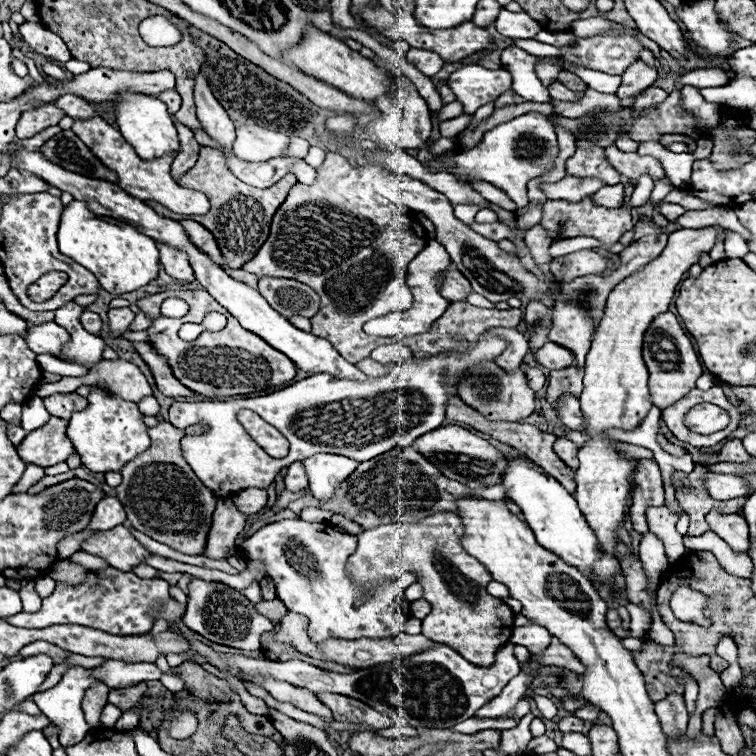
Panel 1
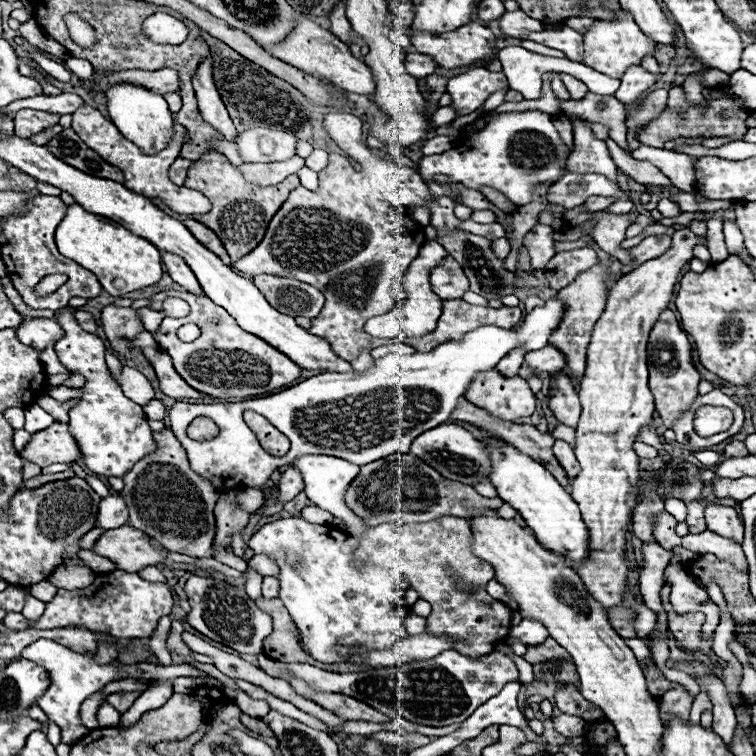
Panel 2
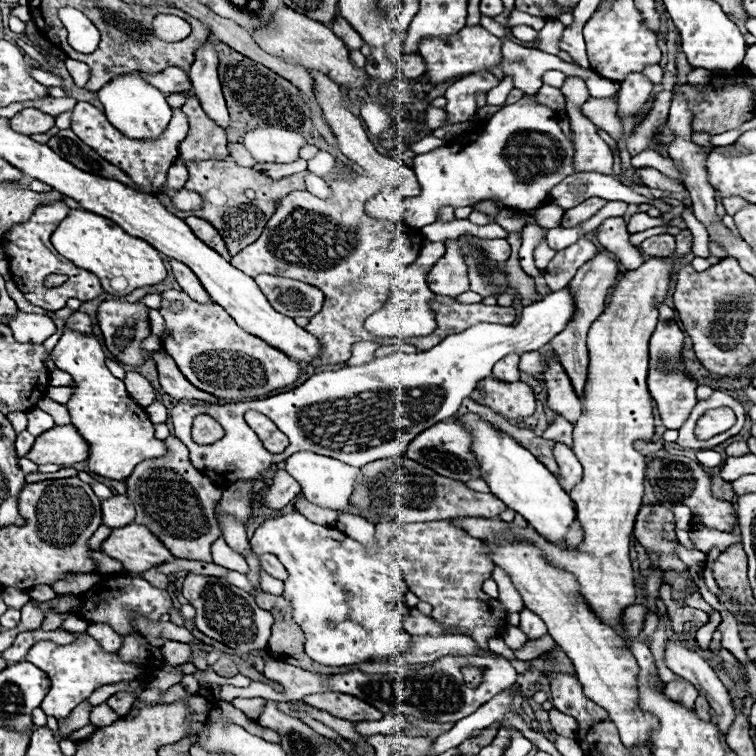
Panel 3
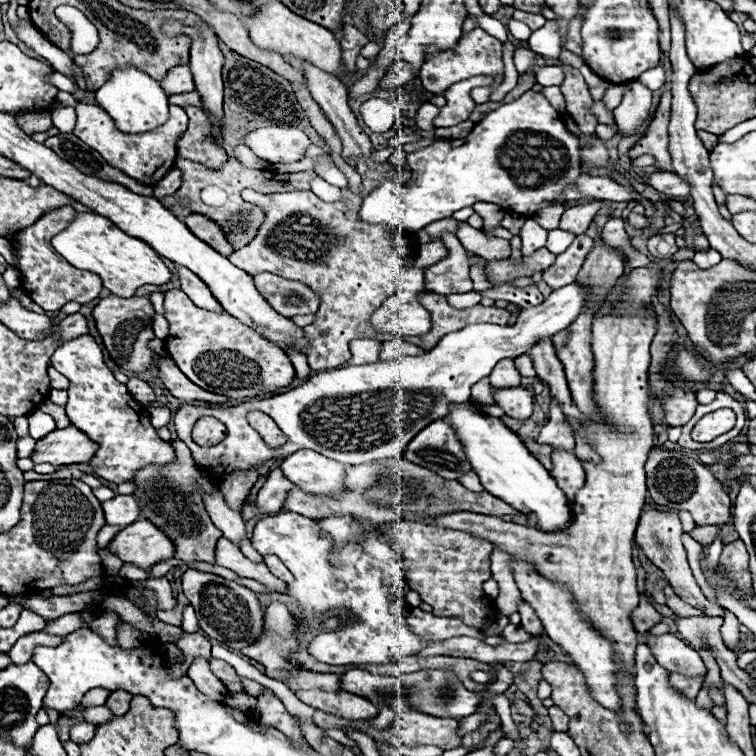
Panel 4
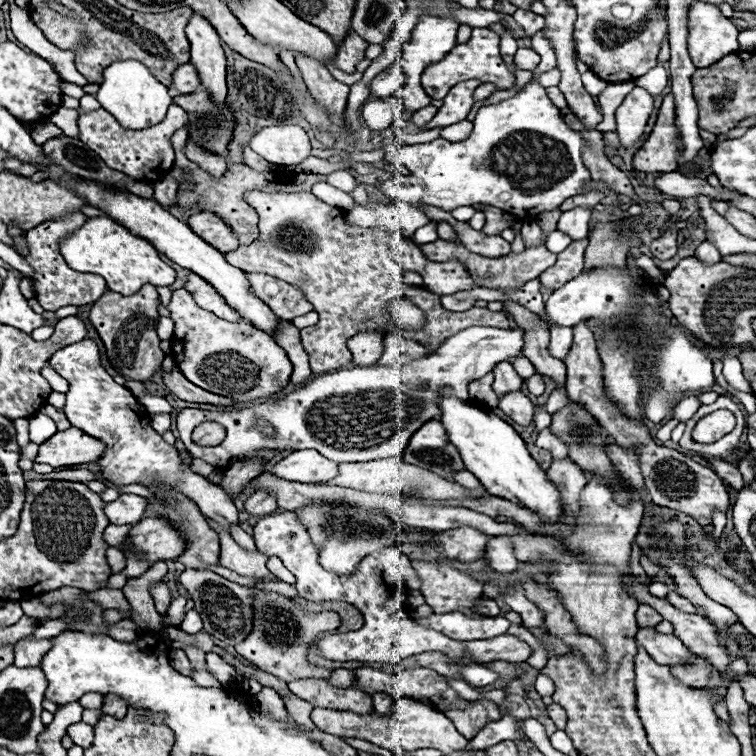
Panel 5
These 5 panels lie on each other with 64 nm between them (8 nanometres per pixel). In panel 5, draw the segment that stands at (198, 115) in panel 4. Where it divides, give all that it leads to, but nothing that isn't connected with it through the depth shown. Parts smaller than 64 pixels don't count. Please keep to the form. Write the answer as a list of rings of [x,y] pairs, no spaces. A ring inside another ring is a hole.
[[[188,137],[186,141],[184,154],[186,154],[192,162],[196,162],[202,170],[210,172],[210,174],[216,176],[216,178],[222,176],[222,172],[226,170],[226,158],[224,158],[224,156],[218,156],[218,154],[212,154],[212,152],[200,148],[200,146],[192,142],[190,137]]]

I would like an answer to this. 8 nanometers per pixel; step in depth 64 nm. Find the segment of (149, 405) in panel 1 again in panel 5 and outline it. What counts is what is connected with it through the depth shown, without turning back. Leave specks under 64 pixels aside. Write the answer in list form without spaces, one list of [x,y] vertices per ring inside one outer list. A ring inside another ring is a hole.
[[[152,414],[152,428],[162,434],[166,430],[170,430],[170,414]]]

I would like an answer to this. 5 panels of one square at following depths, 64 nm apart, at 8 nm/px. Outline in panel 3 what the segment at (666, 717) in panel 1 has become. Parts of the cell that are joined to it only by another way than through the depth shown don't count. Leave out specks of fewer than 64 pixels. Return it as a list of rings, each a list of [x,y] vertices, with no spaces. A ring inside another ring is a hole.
[[[670,682],[666,684],[664,694],[684,708],[694,708],[694,700],[700,692],[690,682]]]

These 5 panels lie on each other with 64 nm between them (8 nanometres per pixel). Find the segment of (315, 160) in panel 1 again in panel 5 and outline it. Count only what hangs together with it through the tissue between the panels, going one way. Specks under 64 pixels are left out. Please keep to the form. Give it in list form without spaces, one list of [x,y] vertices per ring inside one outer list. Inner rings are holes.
[[[340,170],[340,172],[330,172],[330,174],[326,176],[326,182],[332,184],[334,188],[342,190],[342,192],[352,192],[354,186],[356,186],[354,176],[352,176],[350,172],[342,172],[342,170]]]

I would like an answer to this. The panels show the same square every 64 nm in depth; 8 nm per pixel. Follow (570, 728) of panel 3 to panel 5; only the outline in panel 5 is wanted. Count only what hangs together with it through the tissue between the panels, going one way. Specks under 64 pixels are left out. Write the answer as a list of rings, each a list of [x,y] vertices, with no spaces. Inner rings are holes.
[[[550,704],[550,706],[548,706],[548,714],[550,714],[550,718],[554,720],[556,728],[564,730],[564,726],[566,726],[566,712],[564,712],[560,706],[556,706],[556,704]]]

